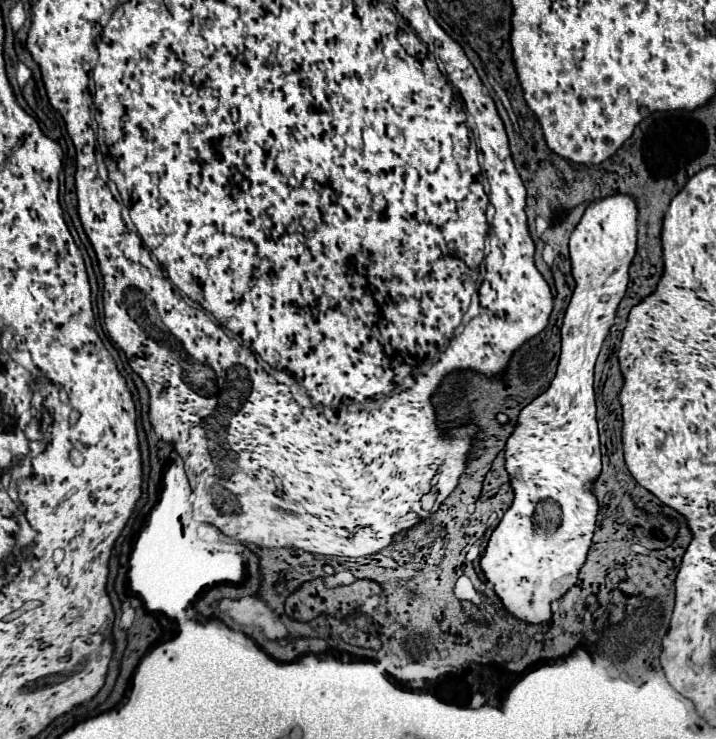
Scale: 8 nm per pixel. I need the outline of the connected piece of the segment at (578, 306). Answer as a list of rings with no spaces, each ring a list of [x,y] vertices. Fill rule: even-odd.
[[[616,193],[586,207],[570,237],[570,261],[576,289],[564,315],[562,355],[556,377],[548,391],[522,409],[518,425],[506,443],[506,471],[514,489],[514,501],[494,529],[480,565],[504,607],[514,617],[528,623],[544,623],[550,619],[550,603],[560,599],[576,583],[578,571],[592,545],[598,501],[592,491],[586,491],[586,485],[592,485],[602,471],[594,399],[594,363],[610,327],[614,325],[618,303],[626,293],[628,267],[636,253],[636,221],[638,203],[632,195]]]

